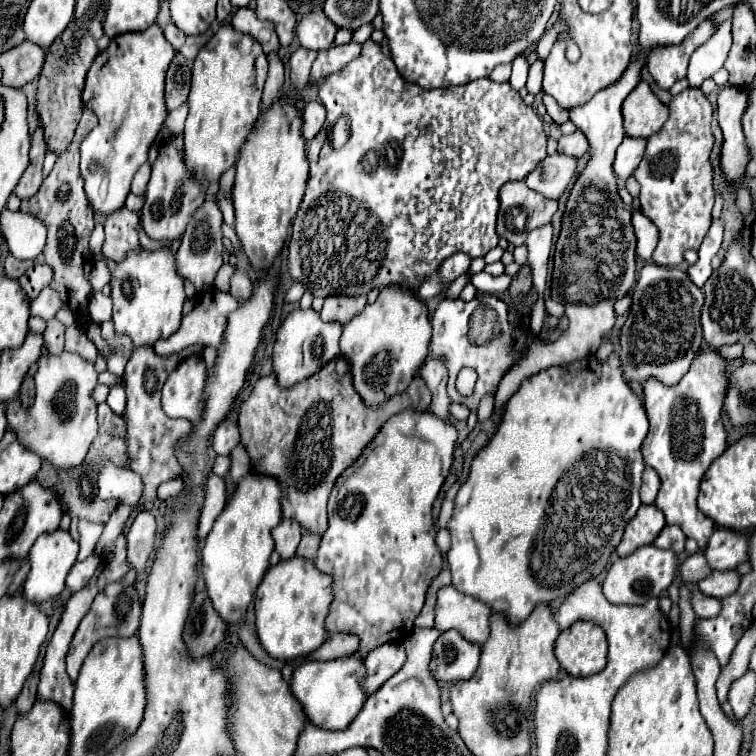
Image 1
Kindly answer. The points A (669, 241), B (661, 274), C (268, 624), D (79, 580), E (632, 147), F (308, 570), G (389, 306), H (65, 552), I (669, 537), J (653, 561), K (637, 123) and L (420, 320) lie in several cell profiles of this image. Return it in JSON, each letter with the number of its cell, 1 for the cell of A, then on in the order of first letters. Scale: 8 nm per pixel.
{"A":1,"B":2,"C":3,"D":4,"E":5,"F":3,"G":6,"H":7,"I":8,"J":9,"K":10,"L":6}

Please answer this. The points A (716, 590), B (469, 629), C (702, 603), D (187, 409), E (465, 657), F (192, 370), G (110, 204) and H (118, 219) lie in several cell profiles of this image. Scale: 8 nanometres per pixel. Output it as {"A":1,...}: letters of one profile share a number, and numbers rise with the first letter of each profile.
{"A":1,"B":2,"C":3,"D":4,"E":5,"F":4,"G":6,"H":7}

